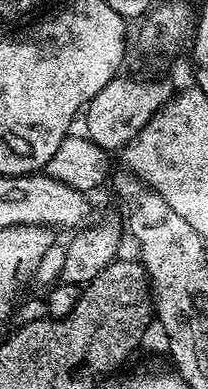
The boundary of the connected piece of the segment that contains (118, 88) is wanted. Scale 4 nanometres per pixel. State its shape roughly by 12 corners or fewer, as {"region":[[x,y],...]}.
{"region":[[119,75],[90,99],[87,137],[121,150],[174,98],[166,79]]}

